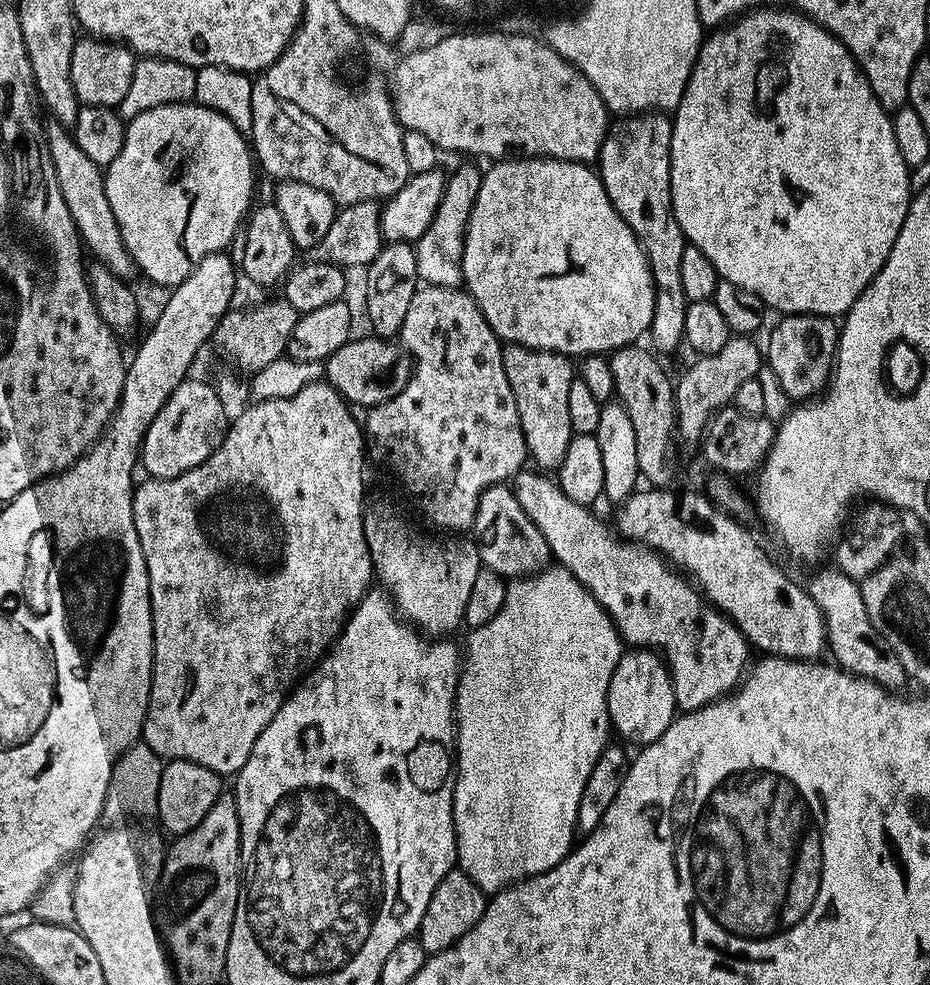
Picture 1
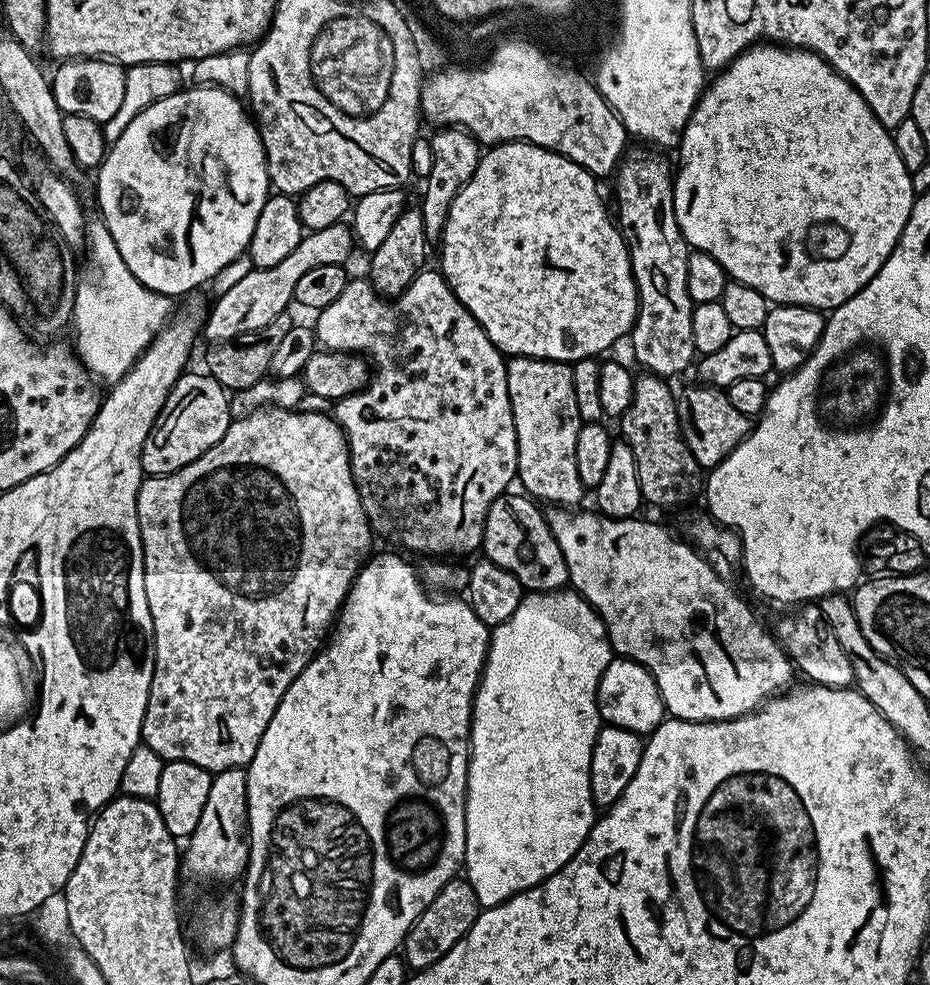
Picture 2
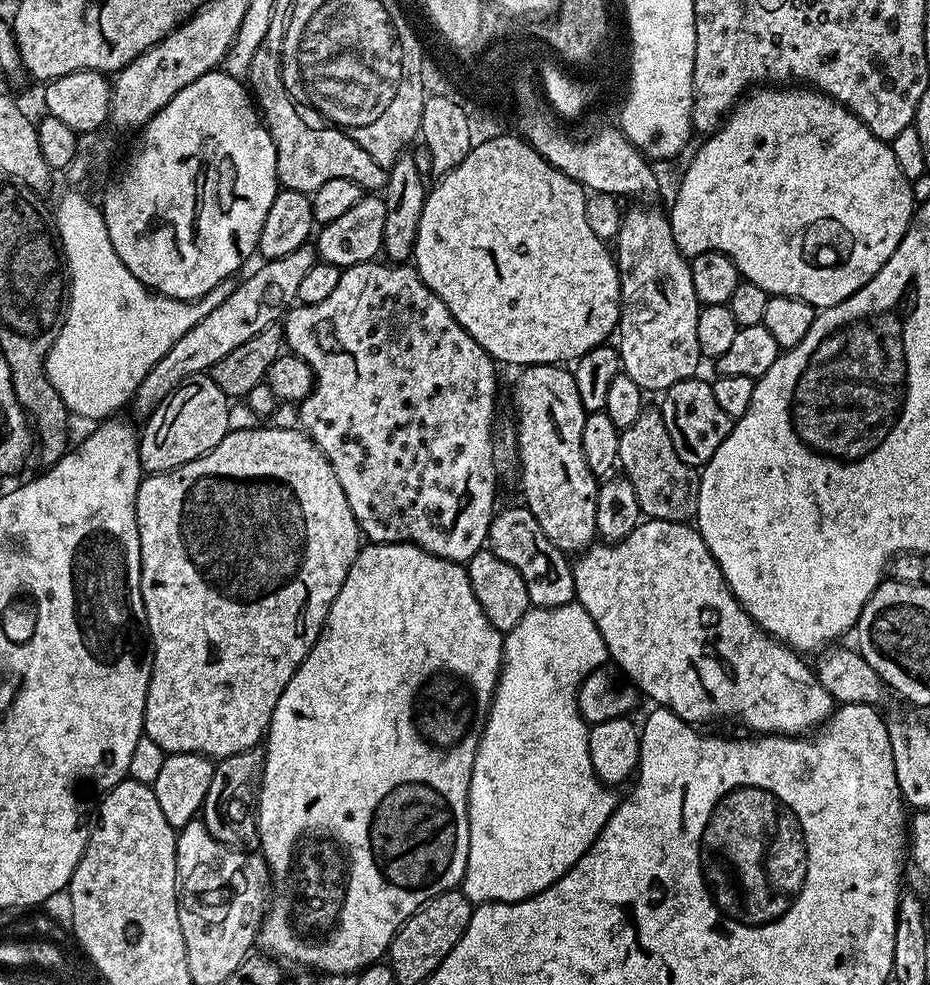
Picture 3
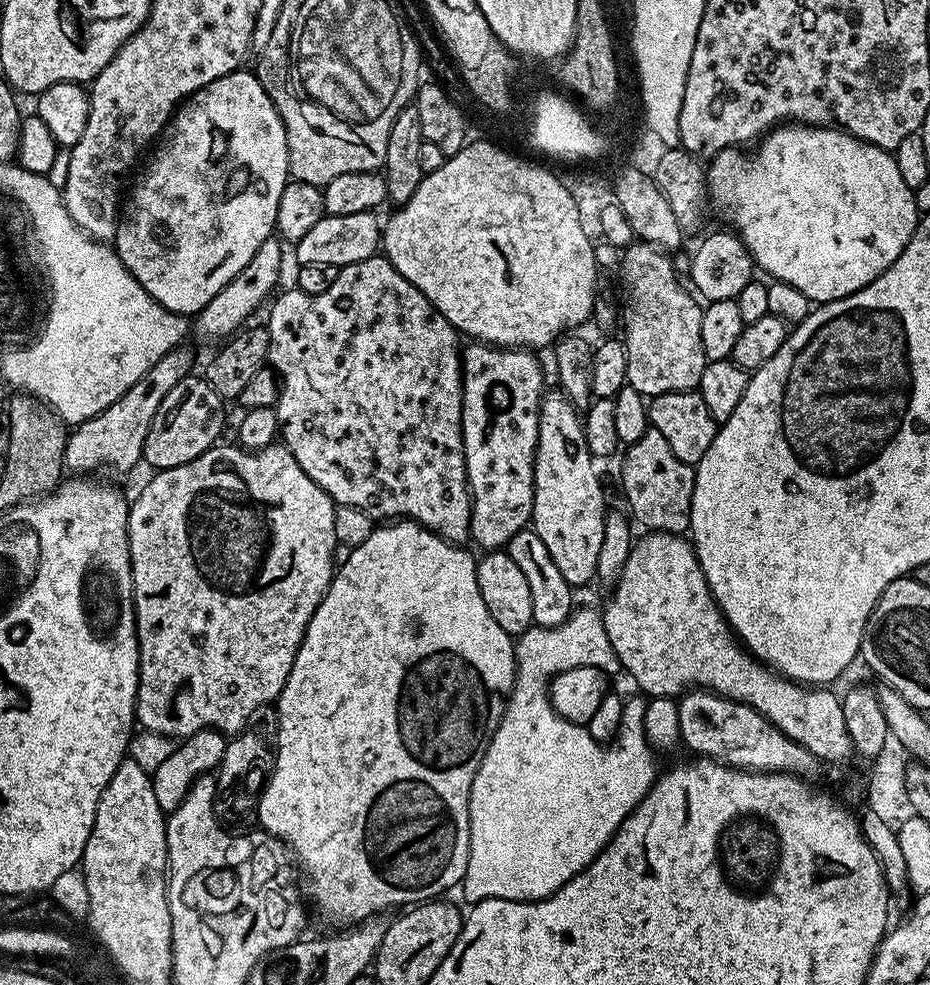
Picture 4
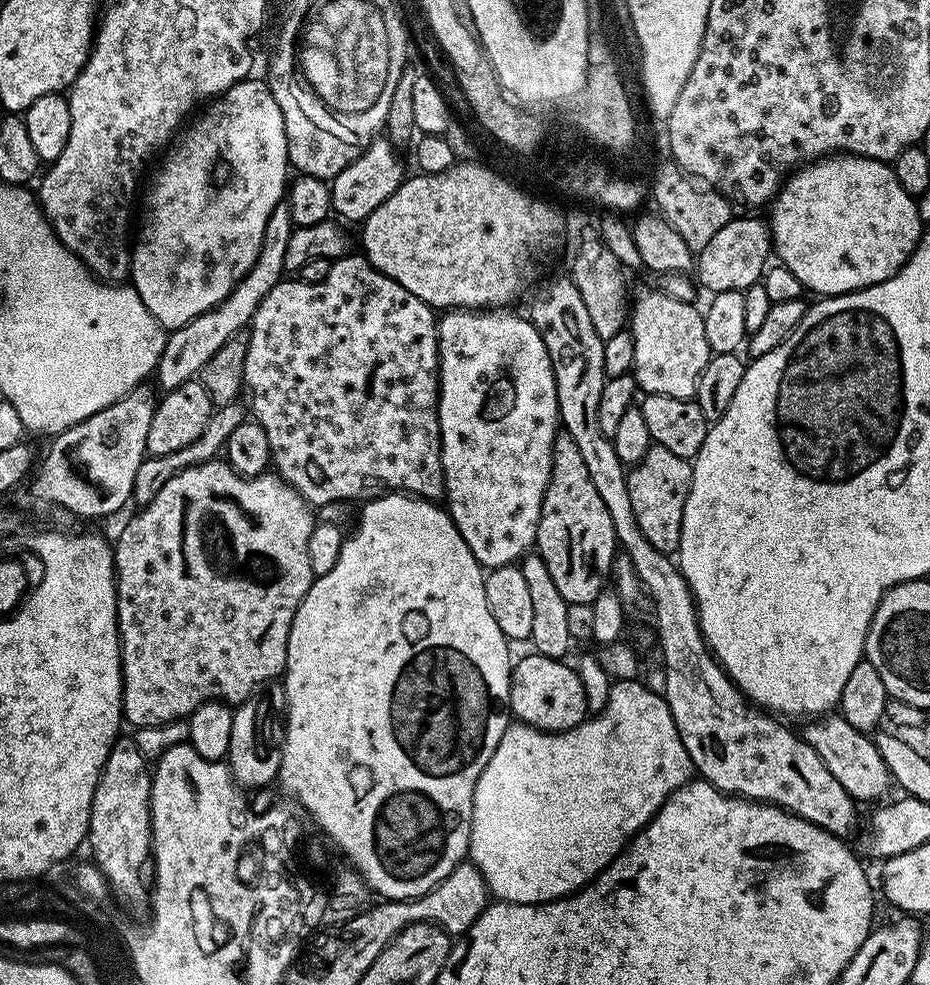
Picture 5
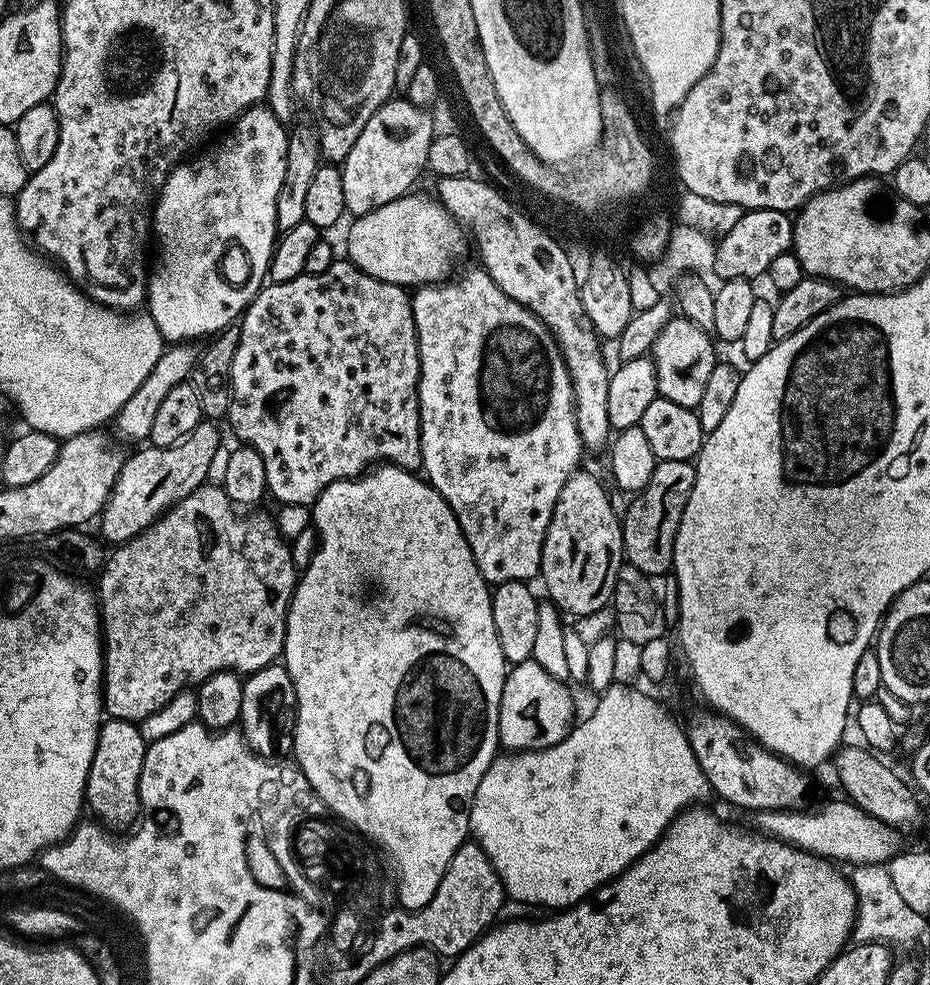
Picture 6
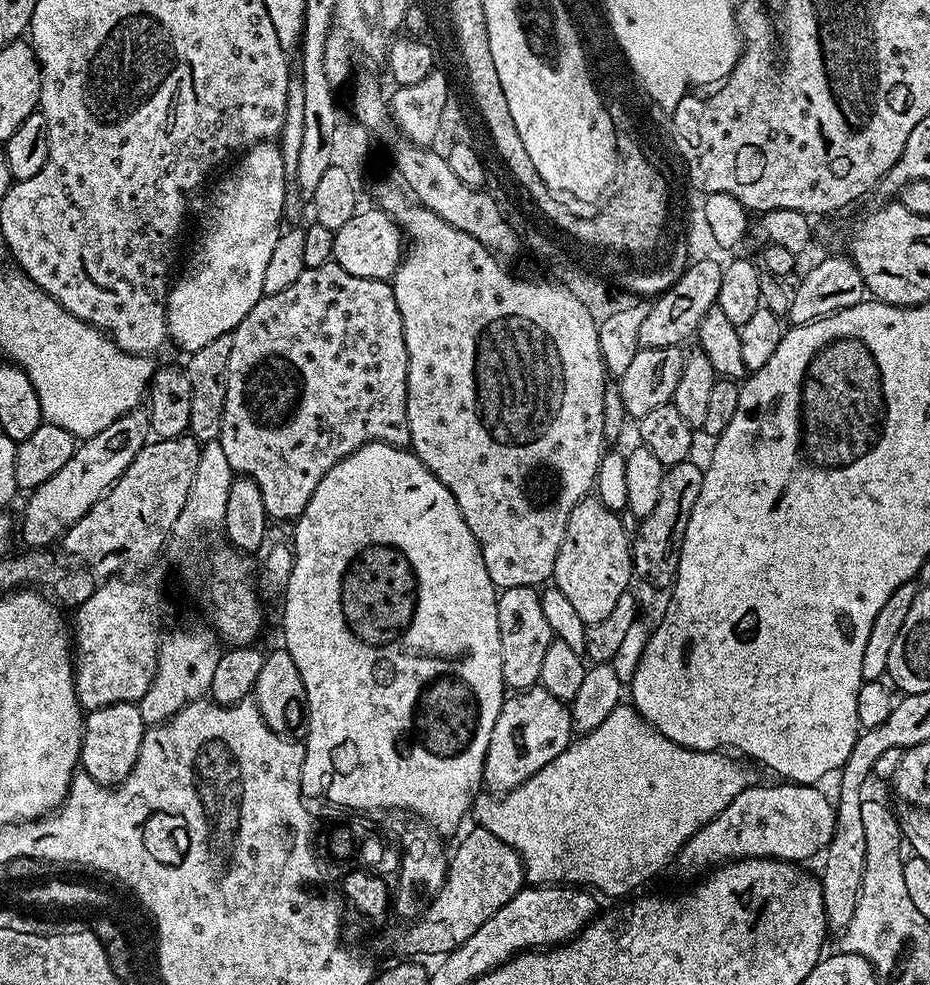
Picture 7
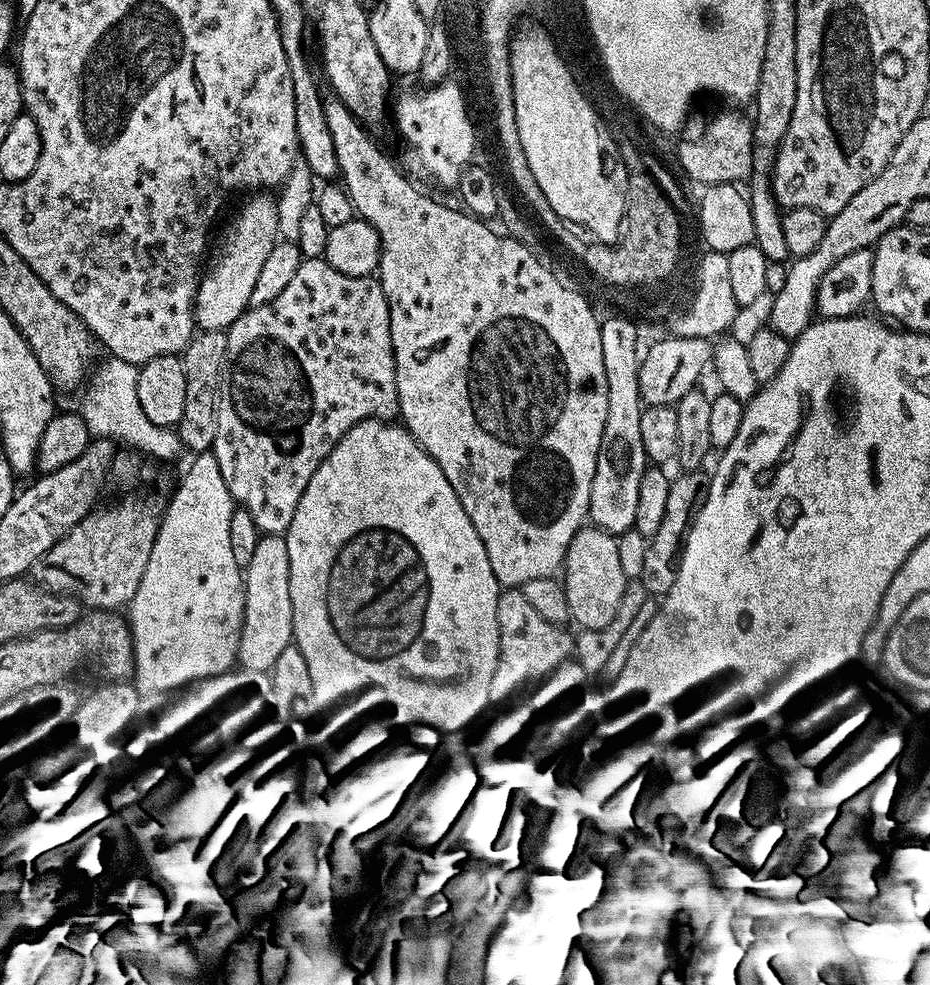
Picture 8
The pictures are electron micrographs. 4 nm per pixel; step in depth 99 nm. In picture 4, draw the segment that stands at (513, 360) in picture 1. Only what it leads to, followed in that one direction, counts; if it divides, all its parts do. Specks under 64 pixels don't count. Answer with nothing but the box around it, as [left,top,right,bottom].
[531,390,604,586]

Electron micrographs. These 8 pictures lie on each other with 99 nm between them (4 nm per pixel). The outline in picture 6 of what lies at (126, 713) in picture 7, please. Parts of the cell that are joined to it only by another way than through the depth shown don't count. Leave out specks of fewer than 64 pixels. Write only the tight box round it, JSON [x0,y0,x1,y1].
[84,719,148,829]

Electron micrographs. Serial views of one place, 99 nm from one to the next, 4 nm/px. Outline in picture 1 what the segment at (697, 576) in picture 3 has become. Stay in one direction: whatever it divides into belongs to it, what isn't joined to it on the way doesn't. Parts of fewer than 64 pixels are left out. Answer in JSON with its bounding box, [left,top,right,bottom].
[510,471,750,713]

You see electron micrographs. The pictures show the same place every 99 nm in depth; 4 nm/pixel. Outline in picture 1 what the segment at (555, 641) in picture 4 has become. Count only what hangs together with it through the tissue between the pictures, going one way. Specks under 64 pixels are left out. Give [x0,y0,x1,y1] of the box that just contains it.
[452,566,626,894]

